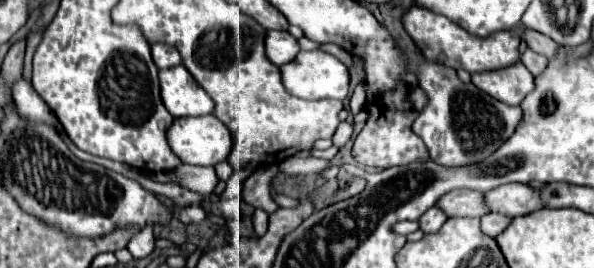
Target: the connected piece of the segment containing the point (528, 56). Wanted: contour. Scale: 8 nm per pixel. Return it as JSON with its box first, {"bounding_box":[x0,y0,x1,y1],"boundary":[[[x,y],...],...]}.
{"bounding_box":[520,49,548,77],"boundary":[[[526,49],[524,51],[524,55],[520,57],[520,61],[526,65],[526,69],[536,77],[538,73],[542,73],[542,69],[546,67],[546,63],[548,63],[548,59],[544,57],[544,55],[540,55],[540,53],[534,53],[532,49]]]}

